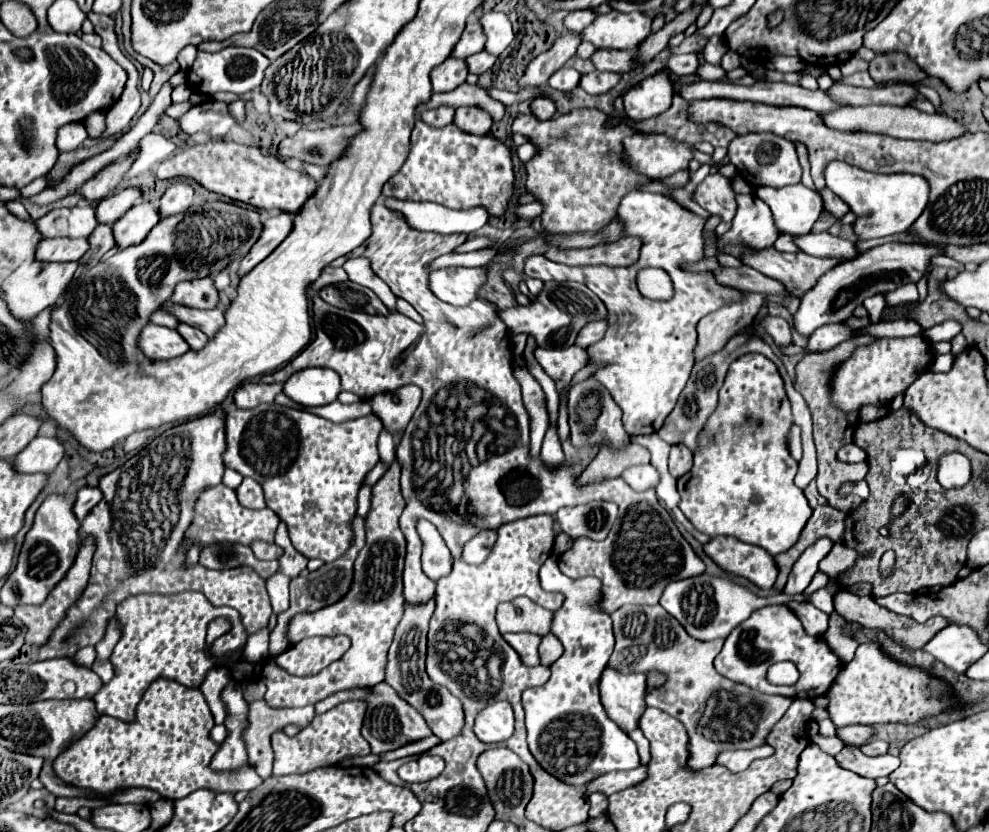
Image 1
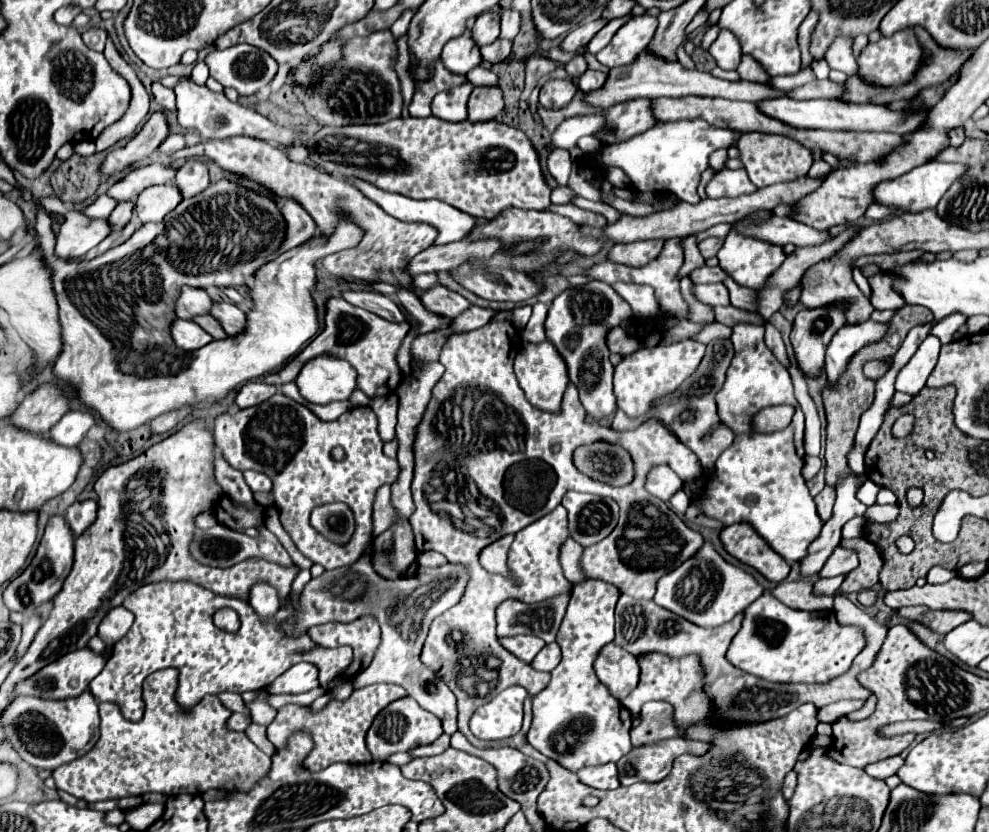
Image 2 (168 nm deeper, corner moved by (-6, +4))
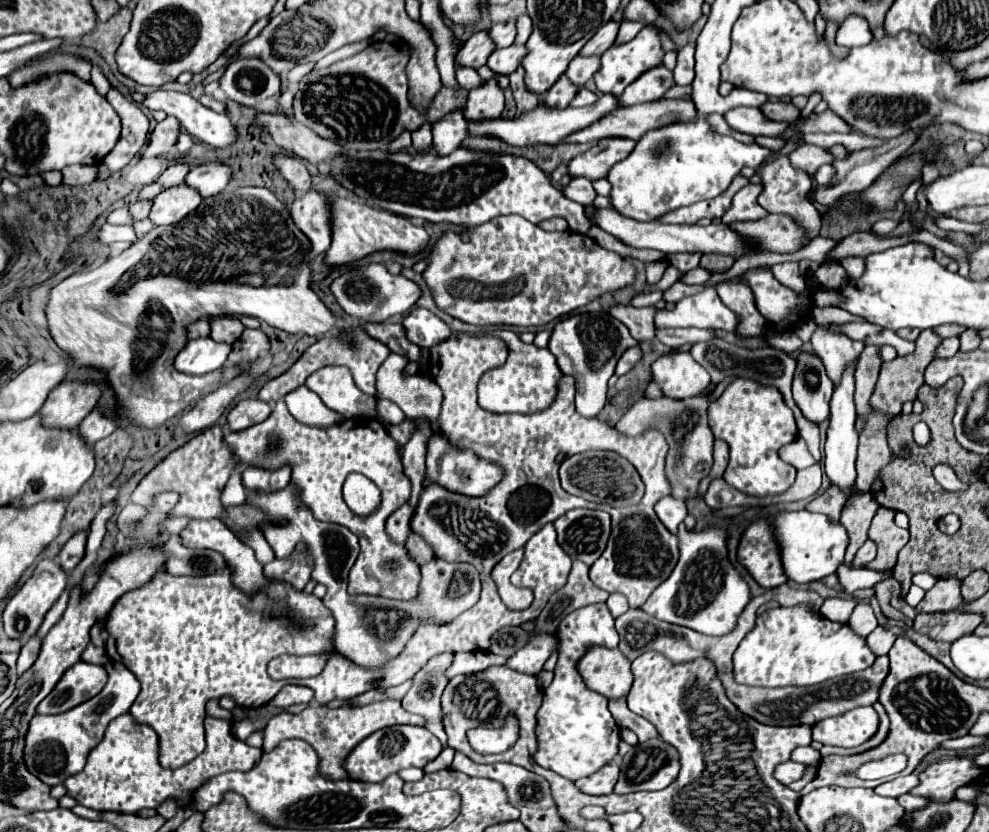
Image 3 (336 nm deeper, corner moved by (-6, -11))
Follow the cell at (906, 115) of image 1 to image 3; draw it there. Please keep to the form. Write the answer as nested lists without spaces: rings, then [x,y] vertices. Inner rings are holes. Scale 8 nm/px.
[[[734,107],[724,113],[724,119],[732,129],[740,133],[748,133],[748,135],[768,135],[768,137],[778,135],[780,137],[784,129],[788,127],[788,123],[766,119],[762,111],[756,107]]]

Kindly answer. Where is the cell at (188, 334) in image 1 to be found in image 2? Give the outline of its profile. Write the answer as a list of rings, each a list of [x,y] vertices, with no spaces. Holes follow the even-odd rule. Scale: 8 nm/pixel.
[[[196,316],[196,318],[192,318],[200,328],[206,328],[206,332],[210,332],[210,336],[214,336],[214,340],[220,340],[220,338],[226,338],[226,334],[224,334],[224,330],[222,330],[222,326],[212,318],[212,316]]]

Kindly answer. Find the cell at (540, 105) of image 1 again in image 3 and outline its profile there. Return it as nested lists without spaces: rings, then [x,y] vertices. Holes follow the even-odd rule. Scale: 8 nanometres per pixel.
[[[562,75],[552,87],[550,91],[546,91],[546,103],[550,103],[550,107],[566,107],[572,97],[576,95],[578,87],[574,83],[570,83],[570,79],[566,75]]]

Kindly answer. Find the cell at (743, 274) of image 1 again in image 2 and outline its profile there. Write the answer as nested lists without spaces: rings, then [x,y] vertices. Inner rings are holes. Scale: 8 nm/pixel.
[[[702,266],[702,268],[694,270],[694,272],[690,274],[690,278],[692,278],[696,284],[708,284],[708,282],[724,282],[726,278],[730,278],[730,274],[728,274],[728,272],[722,272],[720,266],[714,266],[714,268]]]

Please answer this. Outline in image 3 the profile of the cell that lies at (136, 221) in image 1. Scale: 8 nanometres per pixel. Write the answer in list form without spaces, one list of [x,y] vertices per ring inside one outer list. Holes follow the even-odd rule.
[[[180,183],[178,187],[170,187],[154,197],[150,219],[156,225],[174,225],[192,213],[200,203],[202,195],[198,195],[194,187]]]

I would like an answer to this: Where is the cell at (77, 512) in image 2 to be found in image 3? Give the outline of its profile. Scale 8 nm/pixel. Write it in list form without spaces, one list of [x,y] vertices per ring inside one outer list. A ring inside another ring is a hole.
[[[80,531],[76,533],[64,547],[62,551],[58,553],[56,561],[58,565],[64,569],[64,571],[72,571],[84,557],[84,547],[86,547],[86,533]]]

